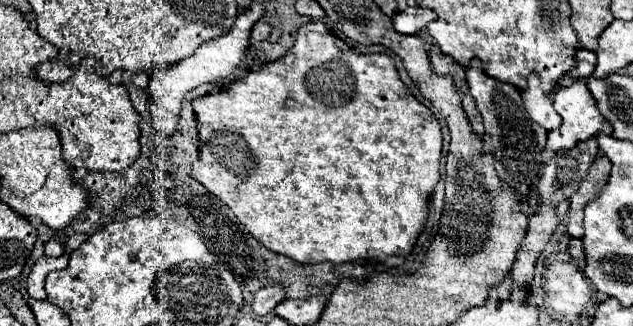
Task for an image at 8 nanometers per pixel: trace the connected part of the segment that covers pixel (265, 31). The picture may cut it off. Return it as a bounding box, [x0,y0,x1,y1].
[249,20,271,44]

